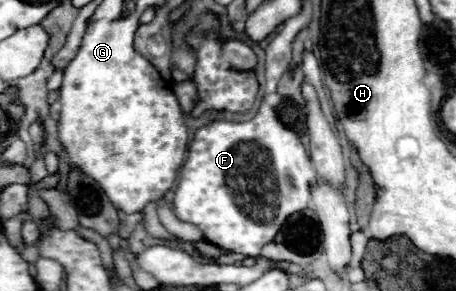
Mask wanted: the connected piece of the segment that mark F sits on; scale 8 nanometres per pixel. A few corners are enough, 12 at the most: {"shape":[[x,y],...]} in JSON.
{"shape":[[263,104],[195,132],[175,216],[255,258],[317,172]]}

